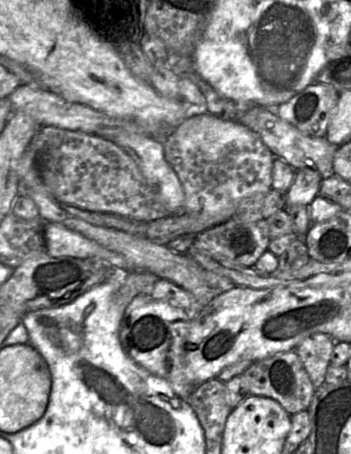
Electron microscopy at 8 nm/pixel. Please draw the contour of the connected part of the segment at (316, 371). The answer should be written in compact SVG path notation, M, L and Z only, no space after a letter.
M315 333L295 349L315 388L325 382L333 346L334 340L329 335Z

